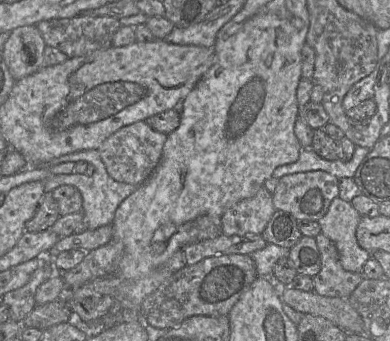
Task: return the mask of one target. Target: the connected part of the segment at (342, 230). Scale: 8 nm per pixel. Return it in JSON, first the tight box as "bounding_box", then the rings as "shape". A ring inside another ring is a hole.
{"bounding_box":[318,196,372,272],"shape":[[[338,196],[318,221],[321,233],[335,244],[342,267],[350,272],[361,272],[372,256],[358,244],[356,238],[360,219],[361,215],[352,204]]]}

